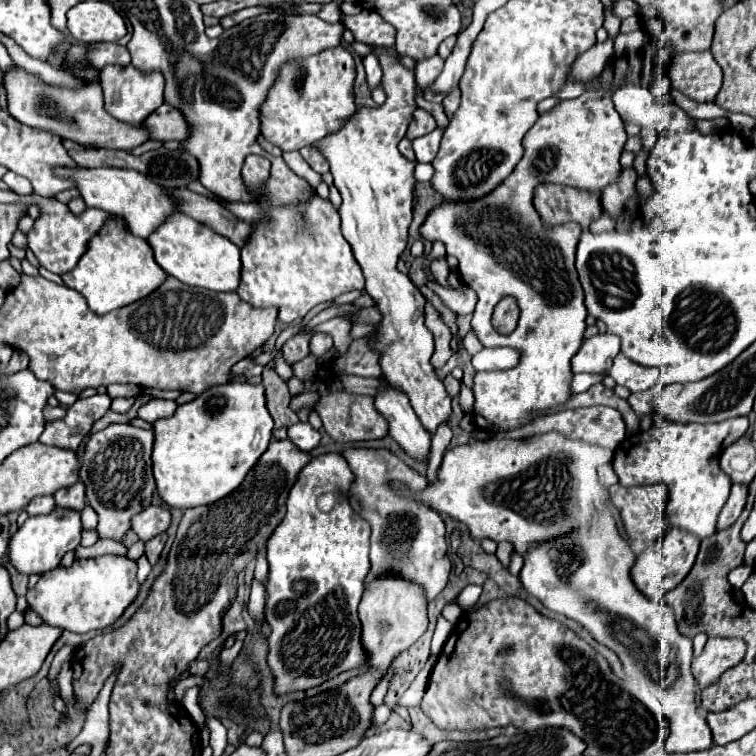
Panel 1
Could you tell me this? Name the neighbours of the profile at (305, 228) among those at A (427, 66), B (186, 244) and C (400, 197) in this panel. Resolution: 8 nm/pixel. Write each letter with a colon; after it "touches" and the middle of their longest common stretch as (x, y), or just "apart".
A: apart
B: touches (240, 270)
C: touches (351, 249)

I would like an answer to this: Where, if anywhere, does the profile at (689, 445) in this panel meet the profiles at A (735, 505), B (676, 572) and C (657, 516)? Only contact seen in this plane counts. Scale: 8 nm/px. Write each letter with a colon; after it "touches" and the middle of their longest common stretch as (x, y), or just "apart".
A: touches (723, 505)
B: touches (686, 530)
C: touches (650, 485)

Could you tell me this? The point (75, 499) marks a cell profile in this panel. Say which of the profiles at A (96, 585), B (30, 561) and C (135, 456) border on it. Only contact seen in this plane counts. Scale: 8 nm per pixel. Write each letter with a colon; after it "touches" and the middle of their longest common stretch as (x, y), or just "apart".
A: apart
B: touches (68, 507)
C: touches (85, 489)

